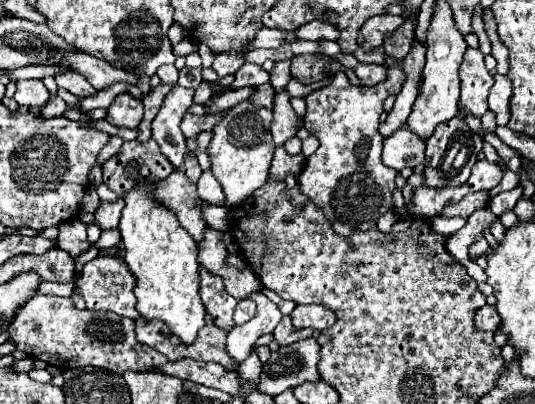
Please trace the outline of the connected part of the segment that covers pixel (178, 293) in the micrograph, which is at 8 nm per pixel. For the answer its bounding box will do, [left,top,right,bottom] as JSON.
[120,184,206,344]

